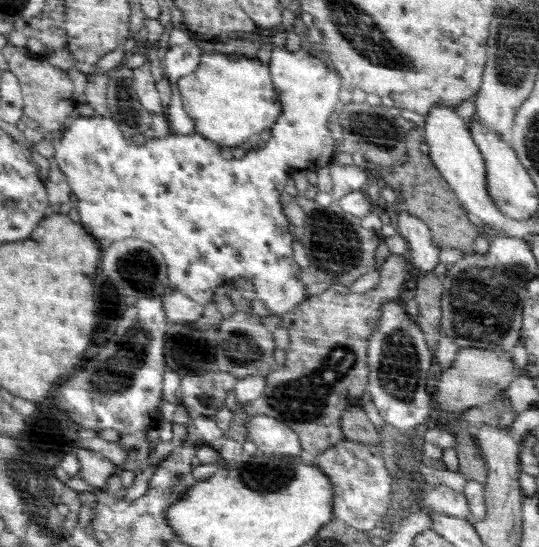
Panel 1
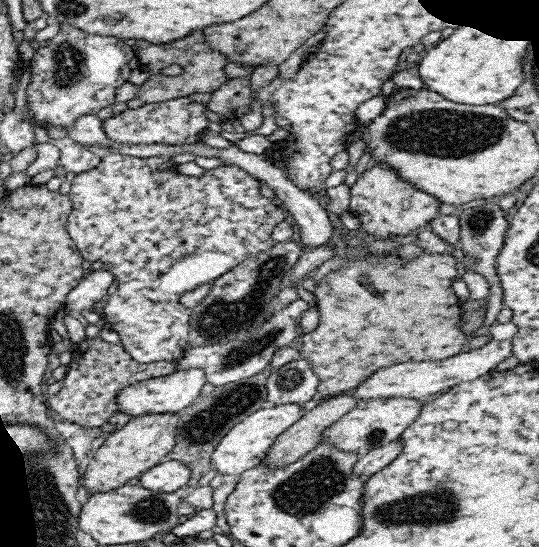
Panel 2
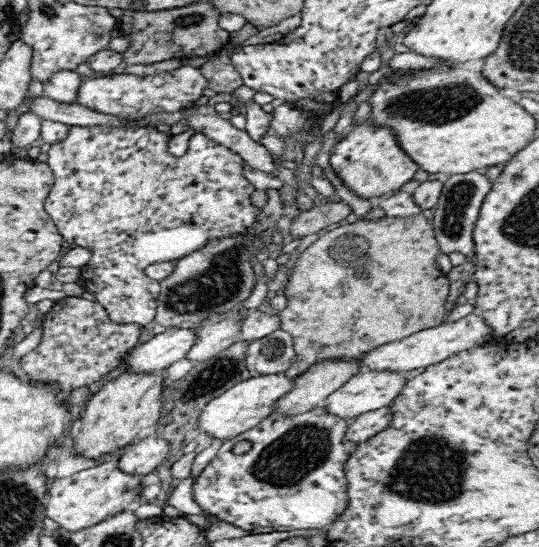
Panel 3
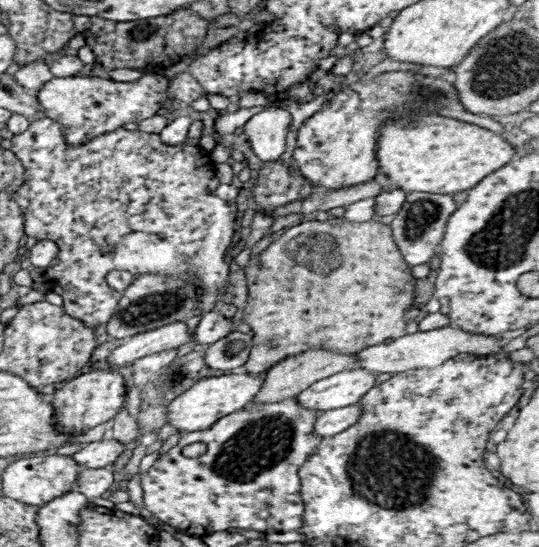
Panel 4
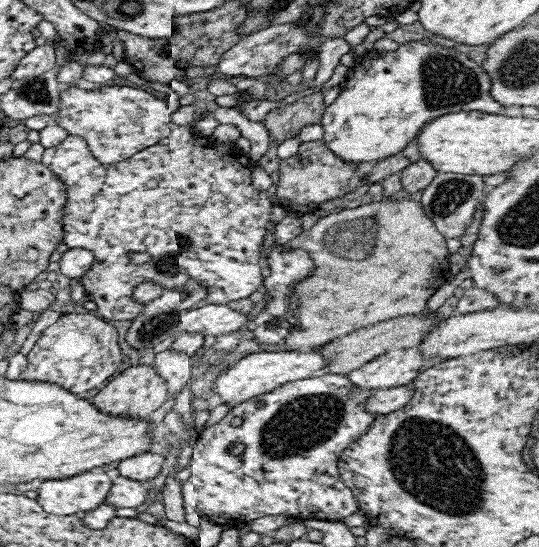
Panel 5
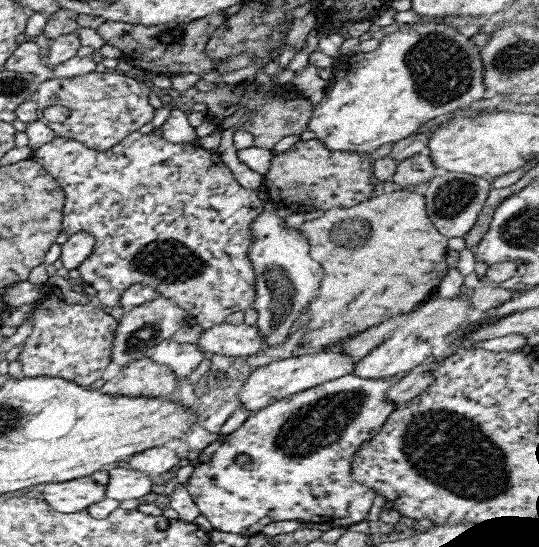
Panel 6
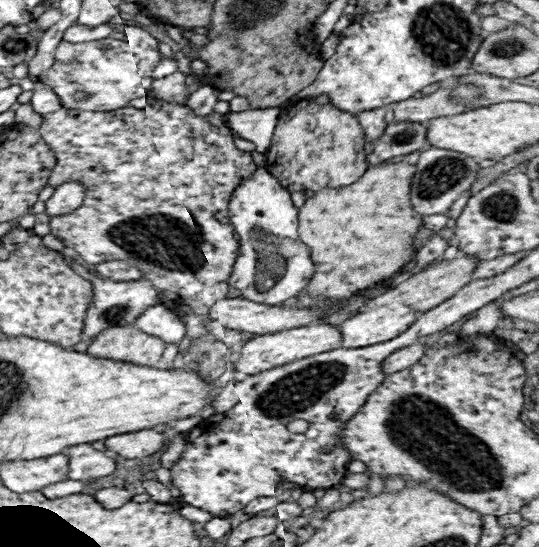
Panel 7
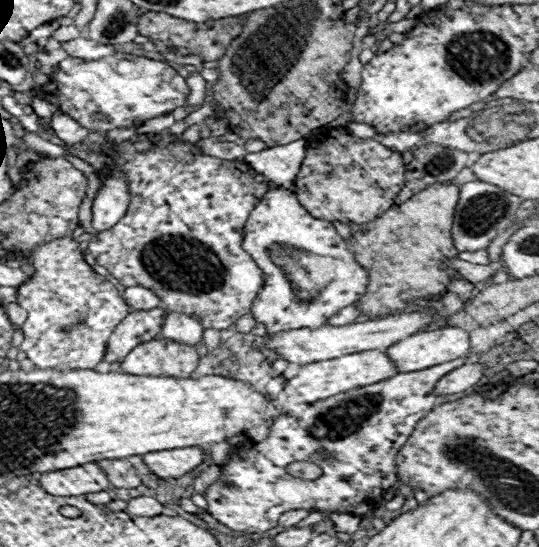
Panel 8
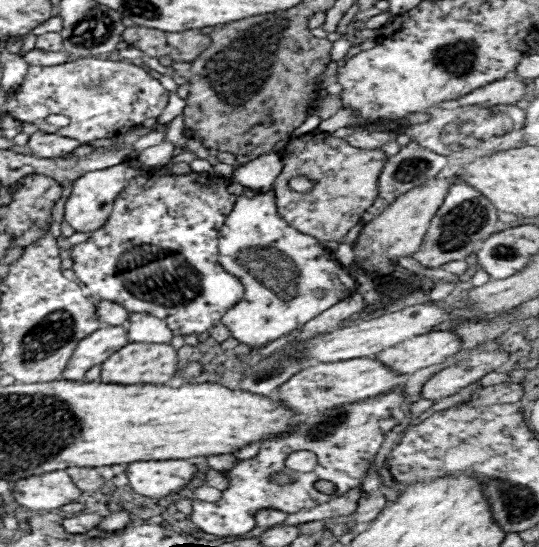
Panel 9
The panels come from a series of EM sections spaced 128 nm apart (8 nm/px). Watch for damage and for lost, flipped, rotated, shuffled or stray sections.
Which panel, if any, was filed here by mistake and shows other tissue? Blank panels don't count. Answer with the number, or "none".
1

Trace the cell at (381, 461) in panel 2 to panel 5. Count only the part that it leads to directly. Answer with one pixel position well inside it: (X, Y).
(380, 402)

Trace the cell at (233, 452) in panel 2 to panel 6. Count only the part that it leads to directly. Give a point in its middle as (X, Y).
(288, 376)

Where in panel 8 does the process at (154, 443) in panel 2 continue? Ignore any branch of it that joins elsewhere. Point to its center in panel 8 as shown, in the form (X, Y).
(159, 357)

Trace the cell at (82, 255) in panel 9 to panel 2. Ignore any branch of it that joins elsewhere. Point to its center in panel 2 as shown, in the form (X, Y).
(159, 233)

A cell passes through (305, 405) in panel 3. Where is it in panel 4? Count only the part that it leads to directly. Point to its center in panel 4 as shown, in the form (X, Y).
(286, 379)

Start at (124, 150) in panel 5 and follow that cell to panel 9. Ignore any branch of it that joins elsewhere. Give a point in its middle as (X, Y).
(101, 99)

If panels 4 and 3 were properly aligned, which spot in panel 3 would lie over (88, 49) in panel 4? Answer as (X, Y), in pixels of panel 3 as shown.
(120, 44)

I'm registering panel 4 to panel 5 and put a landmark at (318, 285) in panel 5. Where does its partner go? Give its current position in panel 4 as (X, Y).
(280, 297)

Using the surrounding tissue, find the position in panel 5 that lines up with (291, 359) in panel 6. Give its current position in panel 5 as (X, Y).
(290, 349)

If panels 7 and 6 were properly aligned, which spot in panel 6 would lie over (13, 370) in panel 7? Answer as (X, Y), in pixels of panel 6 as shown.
(33, 408)

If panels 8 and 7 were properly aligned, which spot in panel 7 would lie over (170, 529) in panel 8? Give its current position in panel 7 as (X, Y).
(132, 518)

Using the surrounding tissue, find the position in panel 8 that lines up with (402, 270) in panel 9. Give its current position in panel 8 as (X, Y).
(424, 263)

